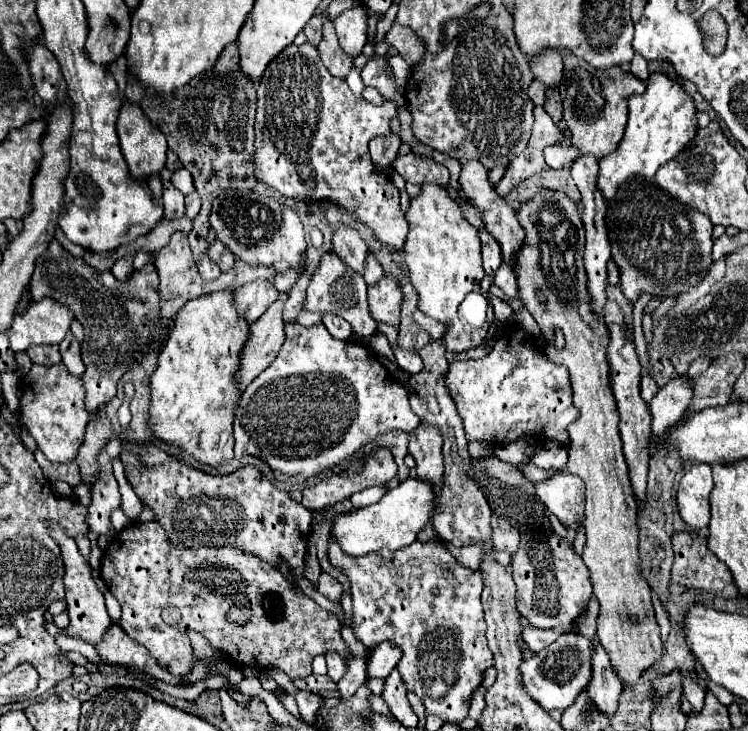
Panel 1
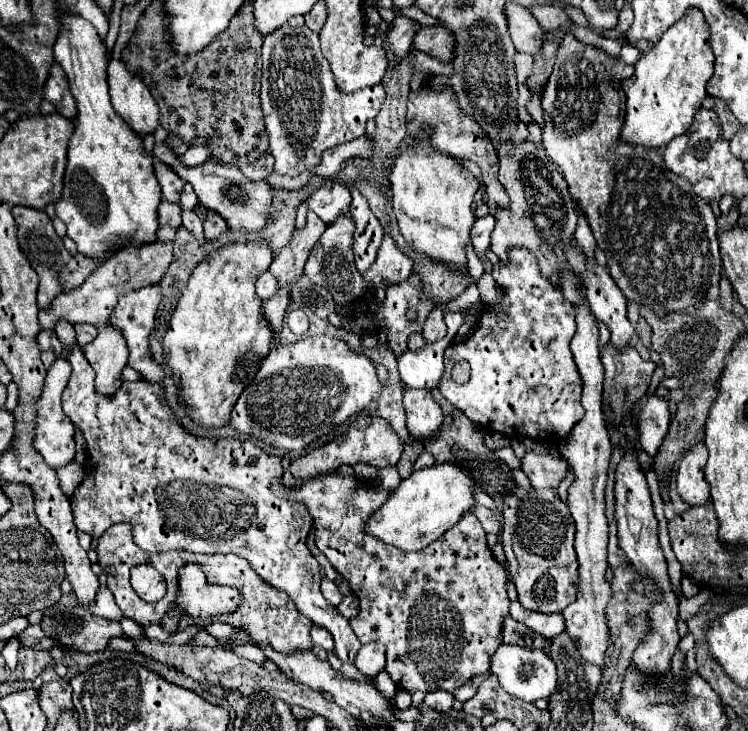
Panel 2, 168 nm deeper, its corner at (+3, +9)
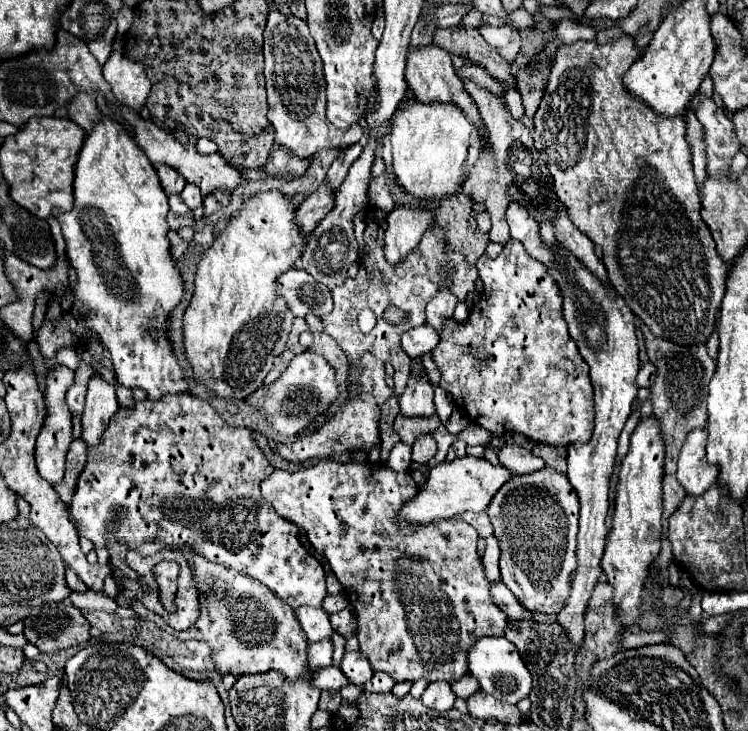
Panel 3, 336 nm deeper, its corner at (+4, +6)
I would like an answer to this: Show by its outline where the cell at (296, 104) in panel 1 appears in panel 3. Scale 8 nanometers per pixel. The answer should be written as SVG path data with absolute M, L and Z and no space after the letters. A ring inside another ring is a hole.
M276 9L270 11L264 29L264 77L268 91L268 121L276 135L274 141L300 159L312 157L320 149L342 149L362 139L364 131L360 123L342 131L326 121L326 81L322 71L322 59L308 31L308 25Z

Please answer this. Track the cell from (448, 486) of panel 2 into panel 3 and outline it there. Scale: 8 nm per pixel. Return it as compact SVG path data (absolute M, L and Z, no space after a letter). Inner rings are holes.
M462 457L450 463L440 463L430 469L422 487L414 499L406 501L398 513L400 519L408 521L410 525L426 525L436 519L452 519L462 515L464 511L480 513L488 507L496 491L512 477L512 473L504 465L492 465L486 459L478 457Z

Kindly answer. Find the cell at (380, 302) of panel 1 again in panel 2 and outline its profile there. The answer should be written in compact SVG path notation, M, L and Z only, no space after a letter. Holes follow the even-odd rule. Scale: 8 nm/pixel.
M385 234L377 252L377 260L363 274L363 280L373 288L377 288L381 280L387 280L389 284L399 284L409 278L411 268L413 268L413 260L397 248L395 240L389 234Z

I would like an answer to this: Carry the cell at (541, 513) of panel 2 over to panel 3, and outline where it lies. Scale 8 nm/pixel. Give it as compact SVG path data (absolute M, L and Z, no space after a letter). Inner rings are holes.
M550 467L528 475L514 475L486 509L502 549L502 583L528 611L558 615L570 595L570 581L576 569L578 509L578 497L568 477Z

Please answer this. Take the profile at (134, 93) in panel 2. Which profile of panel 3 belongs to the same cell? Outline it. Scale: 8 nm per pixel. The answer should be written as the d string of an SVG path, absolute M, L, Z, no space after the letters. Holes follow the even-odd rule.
M112 51L108 61L102 67L104 79L110 83L110 89L120 105L126 105L140 113L150 95L152 83L144 73L142 63L130 61L124 53Z

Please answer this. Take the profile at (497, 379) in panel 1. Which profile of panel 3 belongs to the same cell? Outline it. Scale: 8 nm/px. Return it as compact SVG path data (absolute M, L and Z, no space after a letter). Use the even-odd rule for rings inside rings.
M510 239L502 253L496 259L488 259L486 255L482 255L476 263L478 275L484 281L484 295L478 303L474 303L470 317L464 323L456 323L454 319L448 319L444 323L444 329L440 333L440 343L436 345L436 349L432 351L434 355L434 363L440 369L440 387L454 399L454 403L460 409L466 409L466 415L480 427L488 429L494 435L502 435L506 431L514 431L514 433L522 433L528 439L536 441L536 443L546 443L546 445L556 445L556 447L568 447L572 443L586 443L592 437L592 429L594 429L594 391L590 385L590 375L586 369L586 361L582 361L582 355L578 353L578 347L574 345L574 339L568 333L568 325L564 321L564 313L562 313L562 293L558 289L558 285L554 285L554 279L550 277L550 273L546 273L544 265L536 259L532 259L520 241Z

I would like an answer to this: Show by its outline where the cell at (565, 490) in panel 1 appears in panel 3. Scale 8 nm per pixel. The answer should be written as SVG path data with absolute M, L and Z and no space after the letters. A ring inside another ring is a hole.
M504 445L498 453L500 463L510 469L514 475L526 475L526 473L534 473L538 469L544 469L544 461L540 457L536 457L532 451L526 451L518 445Z

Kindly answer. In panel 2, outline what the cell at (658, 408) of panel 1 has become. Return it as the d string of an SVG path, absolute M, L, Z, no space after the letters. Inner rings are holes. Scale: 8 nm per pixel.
M659 396L647 398L637 420L637 440L639 440L639 448L649 454L651 468L653 468L653 458L669 430L669 422L671 422L671 414L667 400Z

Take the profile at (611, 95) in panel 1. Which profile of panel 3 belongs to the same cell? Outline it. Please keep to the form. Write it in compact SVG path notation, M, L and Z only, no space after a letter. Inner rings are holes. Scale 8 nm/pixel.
M628 35L606 45L576 41L558 47L546 93L534 115L534 147L554 177L556 197L566 207L570 221L602 247L608 281L626 305L658 337L682 345L706 343L716 327L716 309L726 291L728 265L716 255L716 243L700 217L702 207L692 173L684 119L658 117L624 89L622 75L638 57L640 51ZM648 189L662 189L668 193L648 197Z

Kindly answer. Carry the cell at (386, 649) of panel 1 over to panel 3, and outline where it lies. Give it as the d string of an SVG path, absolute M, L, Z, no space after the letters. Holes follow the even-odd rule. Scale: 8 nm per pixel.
M360 651L346 653L340 669L354 685L364 685L374 675L374 671L370 669L370 661L366 661L366 657L362 657Z

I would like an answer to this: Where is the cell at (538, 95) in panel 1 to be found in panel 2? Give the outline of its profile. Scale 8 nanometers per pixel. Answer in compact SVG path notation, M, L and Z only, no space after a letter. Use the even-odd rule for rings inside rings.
M515 52L513 56L513 64L515 64L515 74L517 74L517 82L525 84L527 76L531 74L531 66L533 66L533 58L529 54L523 52Z

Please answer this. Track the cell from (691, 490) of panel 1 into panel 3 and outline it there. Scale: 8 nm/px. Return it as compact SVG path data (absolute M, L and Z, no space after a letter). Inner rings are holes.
M696 429L684 441L678 459L678 483L692 497L702 495L716 483L718 469L706 463L706 429Z

